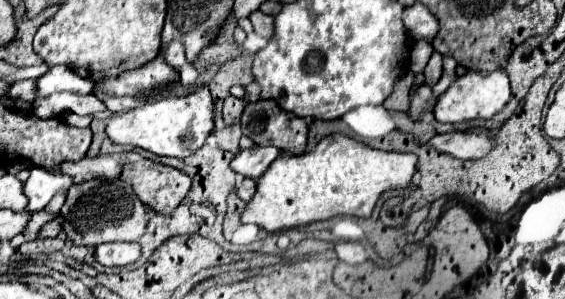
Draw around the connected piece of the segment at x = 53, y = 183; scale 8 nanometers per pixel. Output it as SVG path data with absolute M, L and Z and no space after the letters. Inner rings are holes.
M34 167L28 181L24 183L24 195L28 197L28 209L40 211L48 205L48 201L58 191L68 191L72 185L72 179L68 179L62 173L54 173L42 167Z

